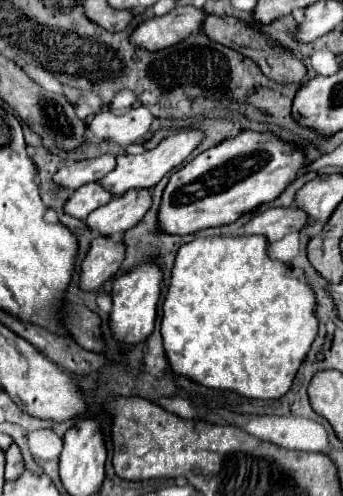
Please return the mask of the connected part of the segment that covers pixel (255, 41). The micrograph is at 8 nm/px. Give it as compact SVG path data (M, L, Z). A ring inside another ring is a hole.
M205 16L203 24L201 24L201 32L203 32L205 36L209 36L211 40L215 40L215 42L227 46L227 48L233 48L233 50L241 52L243 56L251 58L251 60L263 70L263 74L265 74L269 80L277 82L277 84L303 84L303 82L305 82L307 70L305 70L305 64L303 64L301 60L297 60L297 58L295 58L293 54L289 54L289 52L283 52L283 50L275 48L275 46L271 44L271 40L267 40L263 34L259 34L257 30L249 28L247 24L239 22L239 20L233 18L233 16L225 16L225 18L221 18L221 16Z

